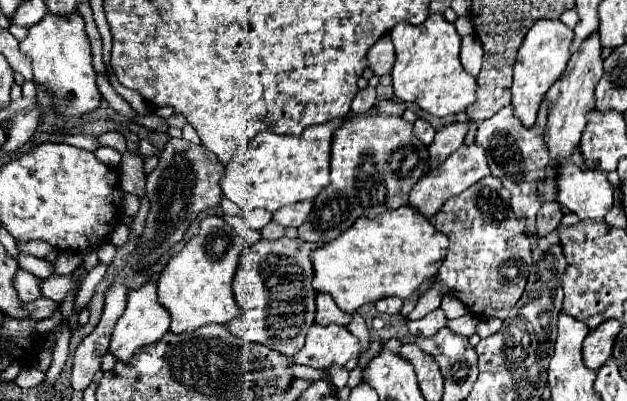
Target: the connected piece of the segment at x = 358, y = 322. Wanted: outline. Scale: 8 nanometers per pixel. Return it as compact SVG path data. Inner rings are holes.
M353 314L353 322L347 326L361 342L361 354L365 354L371 348L371 340L369 340L369 330L365 326L365 320L359 314Z

